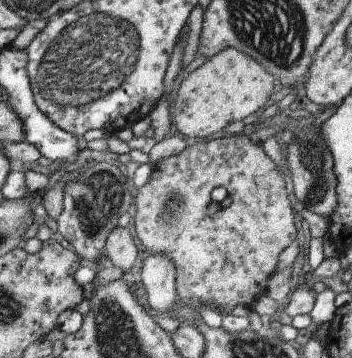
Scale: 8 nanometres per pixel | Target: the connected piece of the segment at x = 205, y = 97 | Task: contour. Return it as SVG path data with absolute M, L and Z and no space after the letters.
M226 48L191 72L181 83L175 100L173 126L187 138L207 138L237 120L243 120L270 103L275 77L255 59Z

